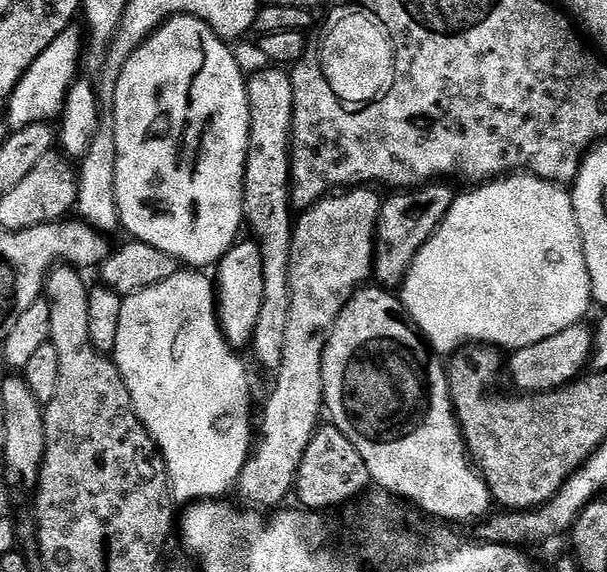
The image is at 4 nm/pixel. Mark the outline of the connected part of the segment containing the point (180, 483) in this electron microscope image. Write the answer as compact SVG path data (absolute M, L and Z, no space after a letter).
M182 268L178 273L156 284L152 288L144 288L135 294L125 295L120 308L120 328L116 331L116 348L113 352L114 363L118 366L120 376L128 388L128 396L136 416L144 424L144 428L152 436L158 446L162 459L166 462L166 471L170 477L170 488L175 503L193 504L203 500L218 500L229 490L235 489L240 472L244 468L246 459L252 449L252 418L250 422L250 378L246 375L246 366L238 359L239 351L226 341L222 334L216 311L216 292L213 283L205 278L205 273L194 268Z

